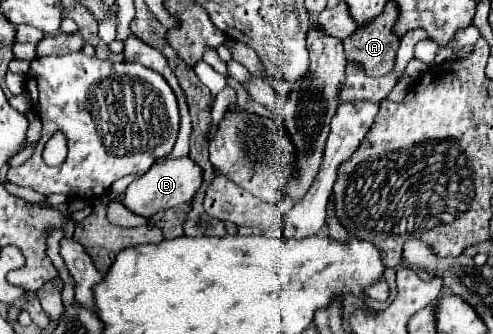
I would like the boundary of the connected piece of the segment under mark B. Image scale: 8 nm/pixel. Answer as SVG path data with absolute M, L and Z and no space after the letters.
M168 158L164 164L154 164L146 174L136 178L124 196L124 206L138 216L154 216L160 210L190 202L202 184L202 170L190 158Z

